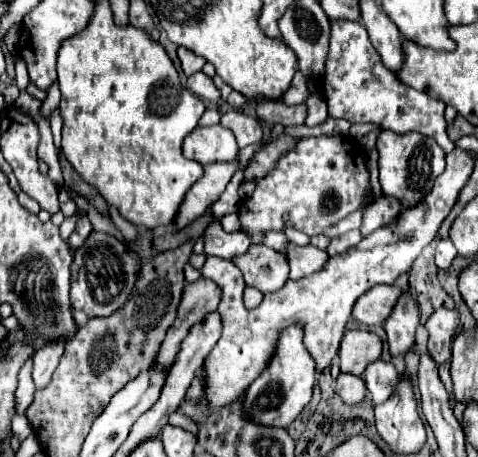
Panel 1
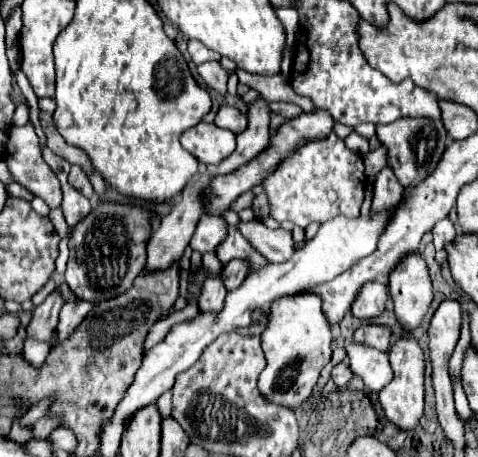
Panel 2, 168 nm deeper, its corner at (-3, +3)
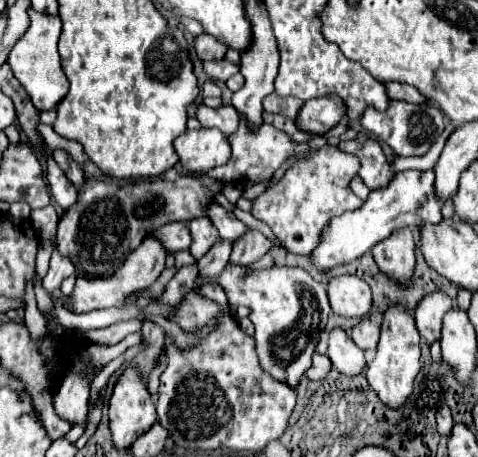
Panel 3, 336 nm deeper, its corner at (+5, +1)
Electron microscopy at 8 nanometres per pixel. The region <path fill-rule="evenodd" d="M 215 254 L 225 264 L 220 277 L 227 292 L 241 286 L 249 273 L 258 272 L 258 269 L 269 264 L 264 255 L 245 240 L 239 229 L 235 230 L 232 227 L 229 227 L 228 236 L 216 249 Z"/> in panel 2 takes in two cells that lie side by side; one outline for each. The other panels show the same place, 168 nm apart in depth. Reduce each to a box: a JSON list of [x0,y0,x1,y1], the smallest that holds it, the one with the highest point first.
[[215,227,269,272],[220,259,251,292]]

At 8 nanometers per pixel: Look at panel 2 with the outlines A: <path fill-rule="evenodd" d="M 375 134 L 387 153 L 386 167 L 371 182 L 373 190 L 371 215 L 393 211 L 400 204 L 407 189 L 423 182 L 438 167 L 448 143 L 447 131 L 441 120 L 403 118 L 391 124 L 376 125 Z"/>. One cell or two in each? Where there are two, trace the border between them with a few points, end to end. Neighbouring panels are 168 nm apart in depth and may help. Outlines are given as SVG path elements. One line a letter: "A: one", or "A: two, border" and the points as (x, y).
A: two, border (386, 167), (391, 170), (395, 178), (406, 189)

